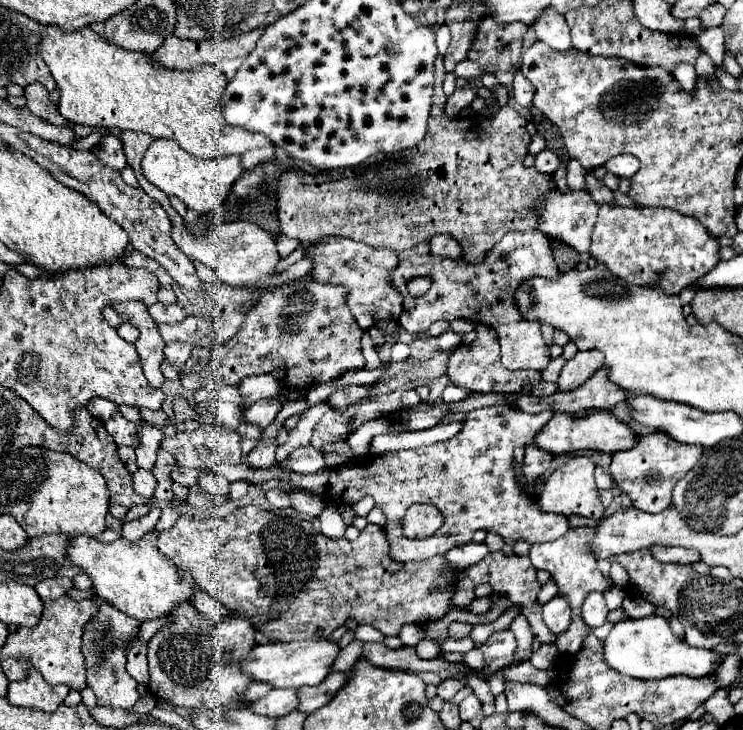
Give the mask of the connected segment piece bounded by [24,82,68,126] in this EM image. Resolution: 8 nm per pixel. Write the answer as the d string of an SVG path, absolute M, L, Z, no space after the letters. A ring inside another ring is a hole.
M34 82L34 84L24 86L24 98L26 98L28 110L32 114L36 114L38 118L42 118L54 126L68 126L68 120L62 118L56 104L48 98L48 90L42 88L42 84Z

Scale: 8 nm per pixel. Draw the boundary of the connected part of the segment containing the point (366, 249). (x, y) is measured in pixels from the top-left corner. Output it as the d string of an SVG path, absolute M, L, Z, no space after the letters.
M328 236L322 240L322 244L312 246L306 254L314 258L314 268L312 268L314 280L318 280L320 284L342 284L350 290L348 304L362 330L368 330L374 318L398 320L398 316L402 314L402 296L386 280L390 272L398 266L398 254L394 250L374 248L350 238Z

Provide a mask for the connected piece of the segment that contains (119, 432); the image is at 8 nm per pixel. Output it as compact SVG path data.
M114 412L112 418L104 424L108 434L114 438L116 446L132 446L138 448L140 438L138 438L138 424L128 422L120 412Z

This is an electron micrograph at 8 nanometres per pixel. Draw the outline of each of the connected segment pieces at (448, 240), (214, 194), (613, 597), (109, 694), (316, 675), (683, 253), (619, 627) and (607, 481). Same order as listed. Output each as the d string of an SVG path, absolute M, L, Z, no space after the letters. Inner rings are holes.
M438 234L432 240L432 254L440 254L440 256L448 256L448 258L458 258L462 254L462 248L458 244L458 240L454 240L448 234Z
M154 140L144 152L142 172L146 180L150 180L156 188L166 192L168 196L180 198L186 204L186 208L204 214L216 210L228 198L234 182L242 176L242 166L240 166L240 156L202 160L188 154L172 140Z
M615 586L612 590L604 593L604 598L606 600L606 604L608 609L615 610L622 606L622 602L624 600L625 593L622 589Z
M114 608L114 616L94 616L84 626L82 634L82 654L86 666L86 686L94 690L98 706L108 708L124 708L132 710L138 694L138 682L126 670L126 650L130 642L136 640L140 634L140 620L132 618L130 614Z
M302 640L302 642L288 642L288 644L258 644L250 650L250 654L242 660L240 670L256 682L266 682L272 688L302 688L302 686L316 686L320 684L334 658L338 656L340 648L336 642L330 640Z
M600 204L590 254L628 284L680 294L720 262L720 244L698 220L674 210Z
M652 614L640 620L616 622L610 636L604 642L604 660L614 670L640 680L658 680L658 678L680 676L680 674L690 678L702 678L714 672L714 668L722 664L724 654L690 646L684 638L676 636L670 630L666 618Z
M597 466L595 469L595 482L598 489L608 489L612 486L614 480L603 470L603 468Z

